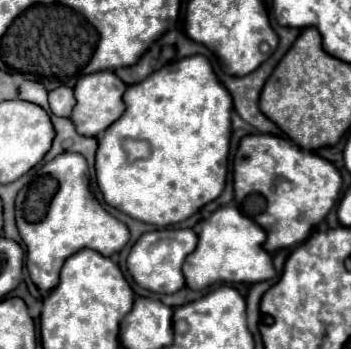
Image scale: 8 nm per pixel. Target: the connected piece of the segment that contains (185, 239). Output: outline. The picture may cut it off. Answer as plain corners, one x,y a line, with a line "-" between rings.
157,229
143,233
137,243
131,247
127,257
127,269
133,281
155,293
175,293
185,287
185,279
181,273
181,265
185,257
195,249
197,233
193,229

